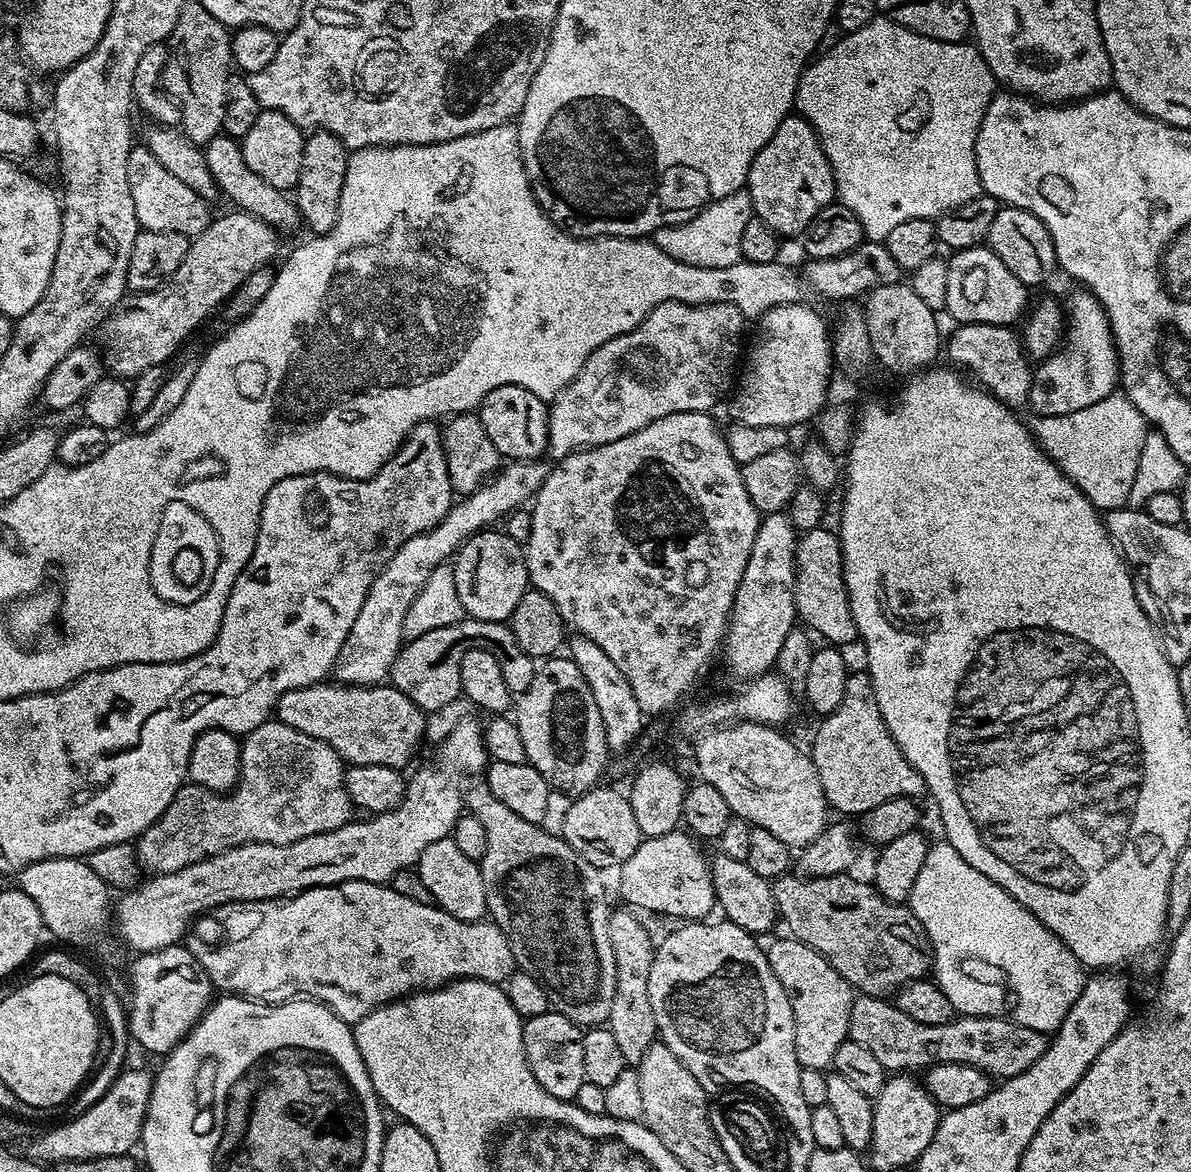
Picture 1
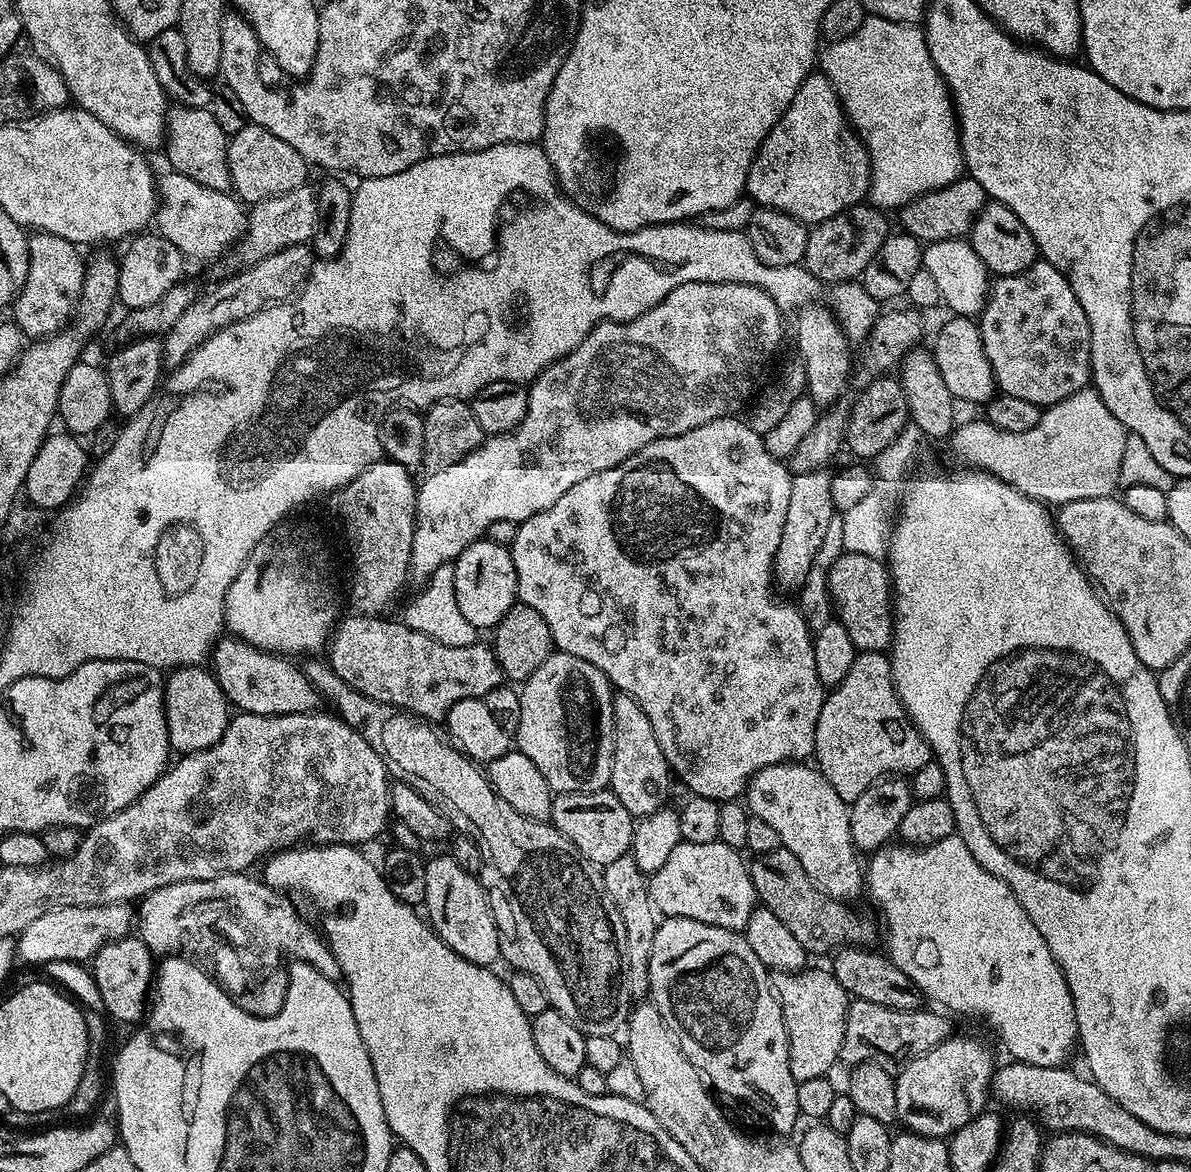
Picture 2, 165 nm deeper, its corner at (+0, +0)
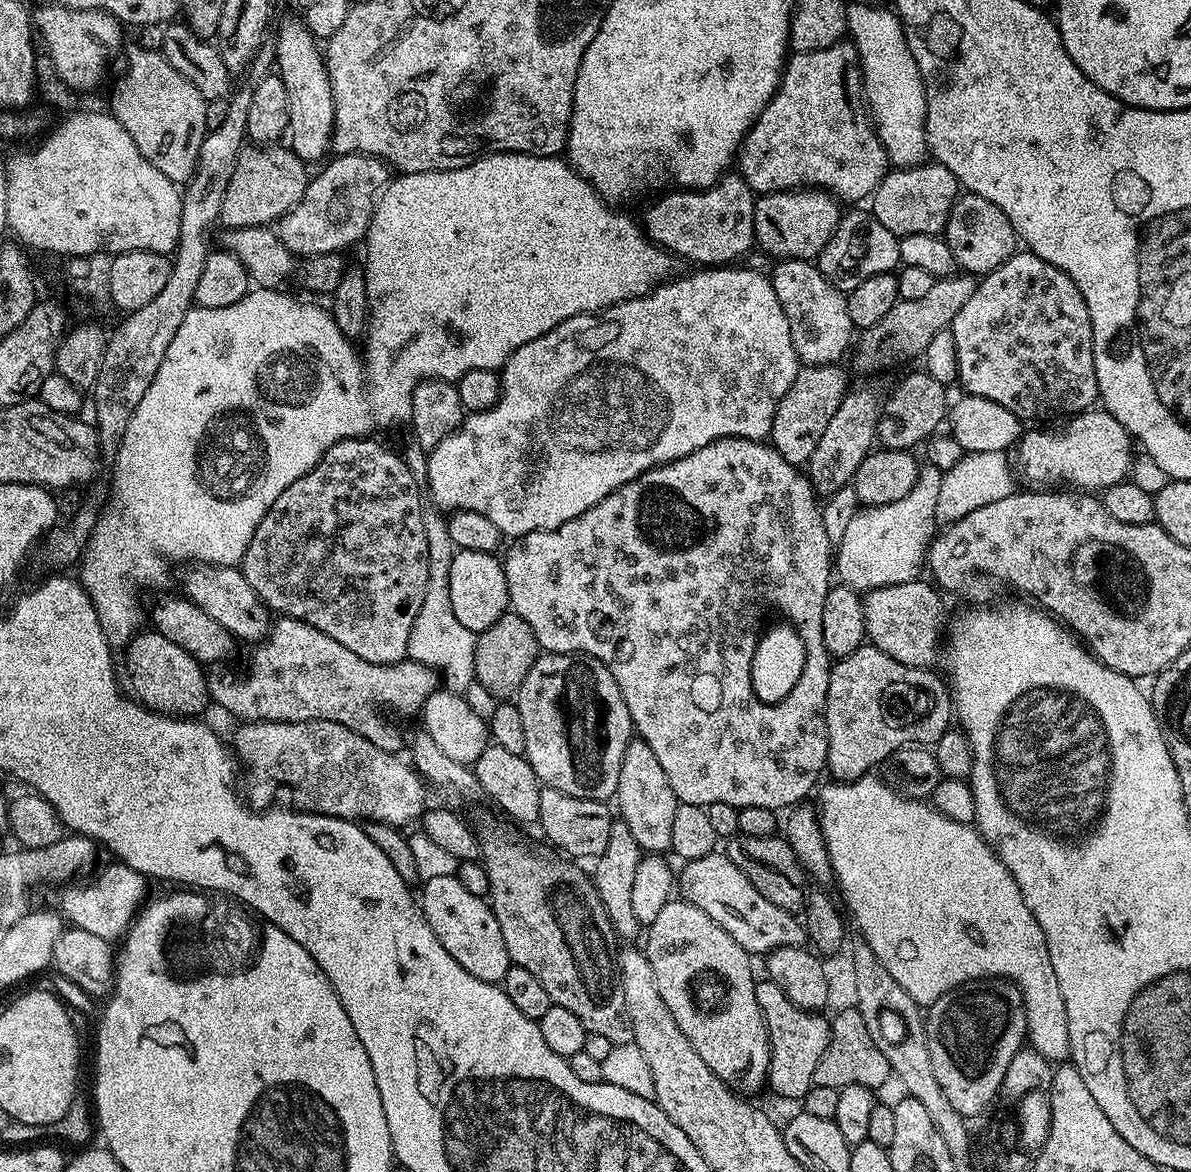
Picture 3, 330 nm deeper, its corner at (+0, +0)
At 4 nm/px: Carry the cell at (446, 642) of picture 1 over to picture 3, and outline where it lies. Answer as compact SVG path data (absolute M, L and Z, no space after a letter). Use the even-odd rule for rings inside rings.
M285 615L277 620L280 621L277 624L275 621L268 635L255 645L248 676L235 676L232 672L221 680L214 674L208 676L209 695L215 703L217 700L240 722L338 722L374 742L378 750L399 753L402 740L400 744L399 734L376 717L376 704L415 717L426 698L437 691L436 669L410 659L397 664L366 662L366 658L358 658L342 642L334 642L334 638L322 634L322 630L314 630L306 622Z

